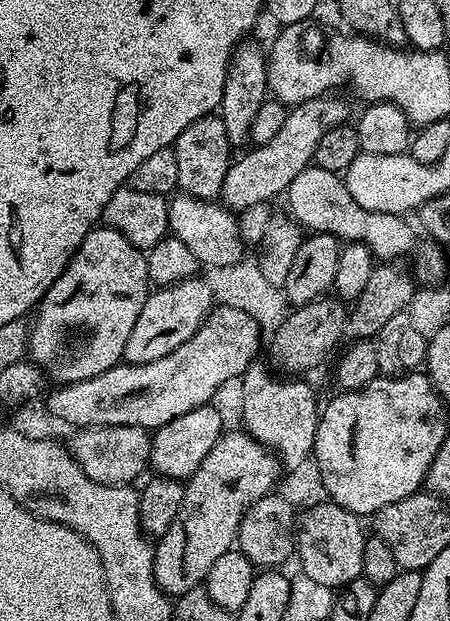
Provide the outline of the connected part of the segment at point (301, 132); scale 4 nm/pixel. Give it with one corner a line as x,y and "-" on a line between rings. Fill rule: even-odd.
327,95
312,98
300,105
291,106
286,123
278,130
278,135
270,143
249,148
249,153
239,154
226,171
220,197
223,204
233,211
241,211
258,202
272,203
276,196
287,194
290,183
297,175
313,164
312,156
322,143
322,135
334,127
345,124
348,118
348,105
340,95

